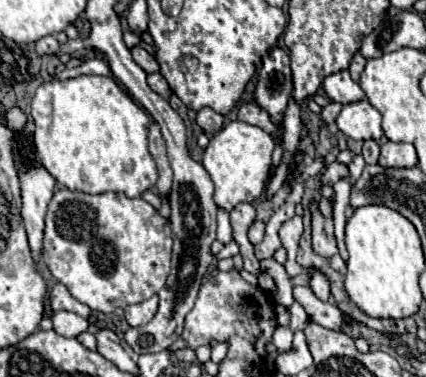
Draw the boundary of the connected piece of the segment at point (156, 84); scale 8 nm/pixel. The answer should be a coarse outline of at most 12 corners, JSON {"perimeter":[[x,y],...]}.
{"perimeter":[[160,72],[148,74],[150,88],[170,98],[170,86]]}

